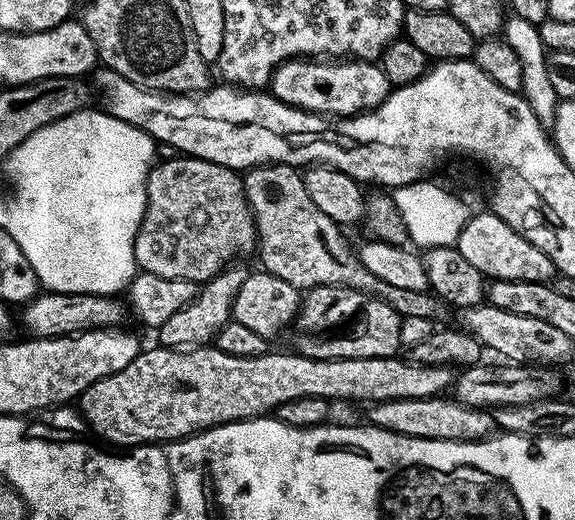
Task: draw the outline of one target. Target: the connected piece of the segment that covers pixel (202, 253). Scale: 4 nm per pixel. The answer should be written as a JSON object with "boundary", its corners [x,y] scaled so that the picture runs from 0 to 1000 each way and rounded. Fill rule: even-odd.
{"boundary":[[[299,302],[306,306],[292,306],[287,313],[273,312],[257,335],[254,348],[254,402],[247,417],[247,433],[240,440],[237,458],[233,460],[233,487],[237,488],[237,512],[243,521],[259,521],[261,525],[275,525],[275,533],[303,533],[304,537],[322,537],[343,548],[353,548],[372,531],[384,527],[390,515],[409,508],[423,490],[431,490],[447,481],[449,462],[445,456],[445,427],[438,415],[438,404],[431,392],[431,381],[424,369],[424,346],[412,331],[403,329],[397,321],[388,321],[377,313],[365,310],[351,310],[350,306],[336,306],[332,302]]]}

